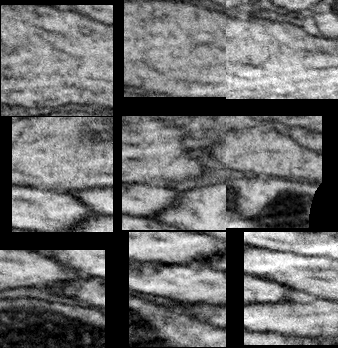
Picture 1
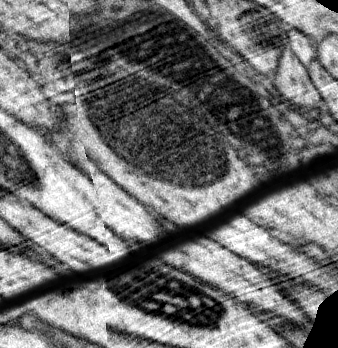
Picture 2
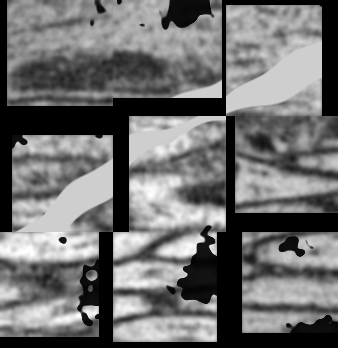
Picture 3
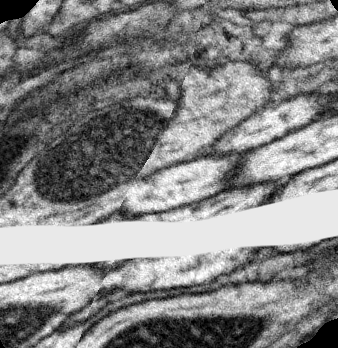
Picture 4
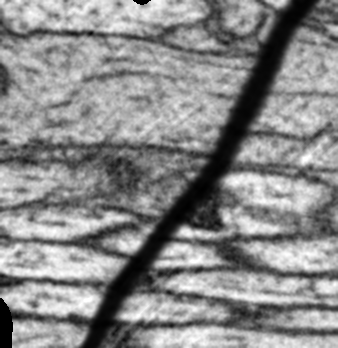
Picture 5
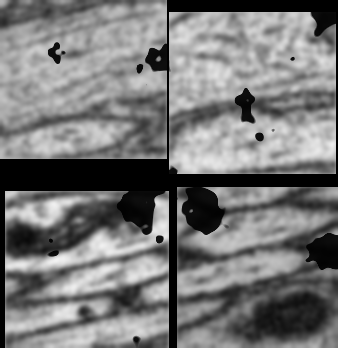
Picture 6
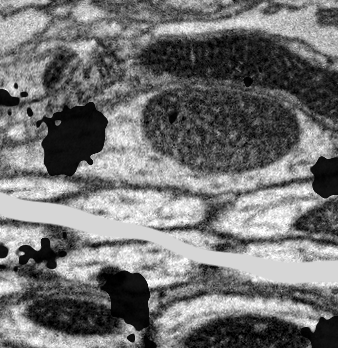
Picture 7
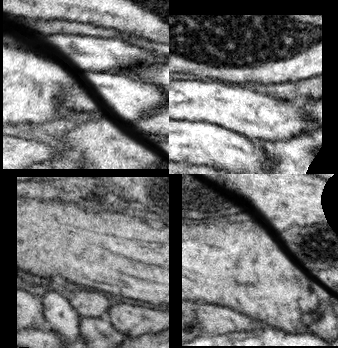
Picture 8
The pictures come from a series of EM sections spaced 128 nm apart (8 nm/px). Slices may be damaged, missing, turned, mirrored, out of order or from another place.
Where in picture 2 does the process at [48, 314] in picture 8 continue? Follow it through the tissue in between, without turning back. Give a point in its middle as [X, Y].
[334, 94]

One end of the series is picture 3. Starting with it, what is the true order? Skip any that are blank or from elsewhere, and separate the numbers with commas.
3, 5, 6, 1, 8, 4, 7, 2

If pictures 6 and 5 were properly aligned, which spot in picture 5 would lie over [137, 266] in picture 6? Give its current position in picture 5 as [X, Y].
[198, 253]

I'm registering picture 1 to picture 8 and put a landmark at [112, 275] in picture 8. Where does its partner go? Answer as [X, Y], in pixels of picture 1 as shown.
[203, 29]

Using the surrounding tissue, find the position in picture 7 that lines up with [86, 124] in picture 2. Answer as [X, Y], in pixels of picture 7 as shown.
[275, 162]

